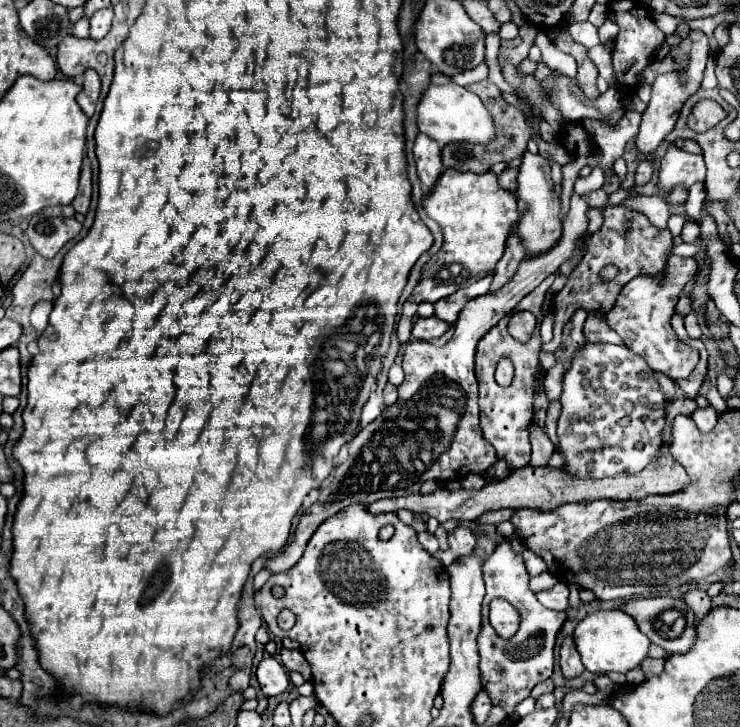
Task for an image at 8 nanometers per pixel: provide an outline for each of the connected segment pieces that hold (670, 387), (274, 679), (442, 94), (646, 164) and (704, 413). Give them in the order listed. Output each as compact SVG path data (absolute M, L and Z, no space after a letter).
M655 372L655 376L657 376L657 382L661 386L661 392L665 394L667 400L671 400L675 396L675 384L673 384L673 380L667 378L665 374L659 374L659 372Z
M267 656L259 662L257 680L259 680L261 692L267 698L285 692L285 688L289 686L289 678L287 678L287 672L285 672L283 664L279 660L275 660L273 656Z
M431 84L425 90L425 96L421 98L421 104L417 106L417 124L423 134L439 142L441 146L455 144L455 142L467 142L467 144L481 144L487 146L495 140L495 124L489 110L483 106L477 94L469 92L467 88L459 84L447 84L447 86L435 86Z
M645 158L645 160L641 160L639 166L637 166L635 184L637 184L637 186L643 186L643 184L647 184L651 178L653 178L653 162L651 162L649 158Z
M707 406L707 408L697 408L697 410L691 414L691 418L693 418L693 422L697 424L697 428L699 428L701 432L709 432L709 430L713 430L713 426L717 424L719 414L715 412L713 406Z

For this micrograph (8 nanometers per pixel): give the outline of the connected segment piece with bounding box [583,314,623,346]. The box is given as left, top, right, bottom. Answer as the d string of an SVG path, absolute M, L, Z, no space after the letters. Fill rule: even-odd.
M589 314L583 332L585 332L585 342L589 342L589 344L607 342L607 344L621 344L621 346L623 346L621 336L617 336L617 332L613 332L613 330L605 324L605 318L603 318L603 316L593 316L593 314Z

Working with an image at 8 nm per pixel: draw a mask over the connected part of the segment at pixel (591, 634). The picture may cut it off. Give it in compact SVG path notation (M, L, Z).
M609 610L609 612L593 612L587 614L583 620L579 620L573 642L577 646L577 652L581 656L583 666L591 674L609 674L609 672L629 672L635 666L639 666L647 658L647 650L651 640L635 626L631 616L625 616L621 610Z

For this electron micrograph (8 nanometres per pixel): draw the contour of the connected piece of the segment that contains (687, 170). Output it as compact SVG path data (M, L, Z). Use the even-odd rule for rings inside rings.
M671 146L661 162L659 170L659 190L669 194L675 186L691 188L697 182L705 180L705 162L699 154L683 152L677 146Z

